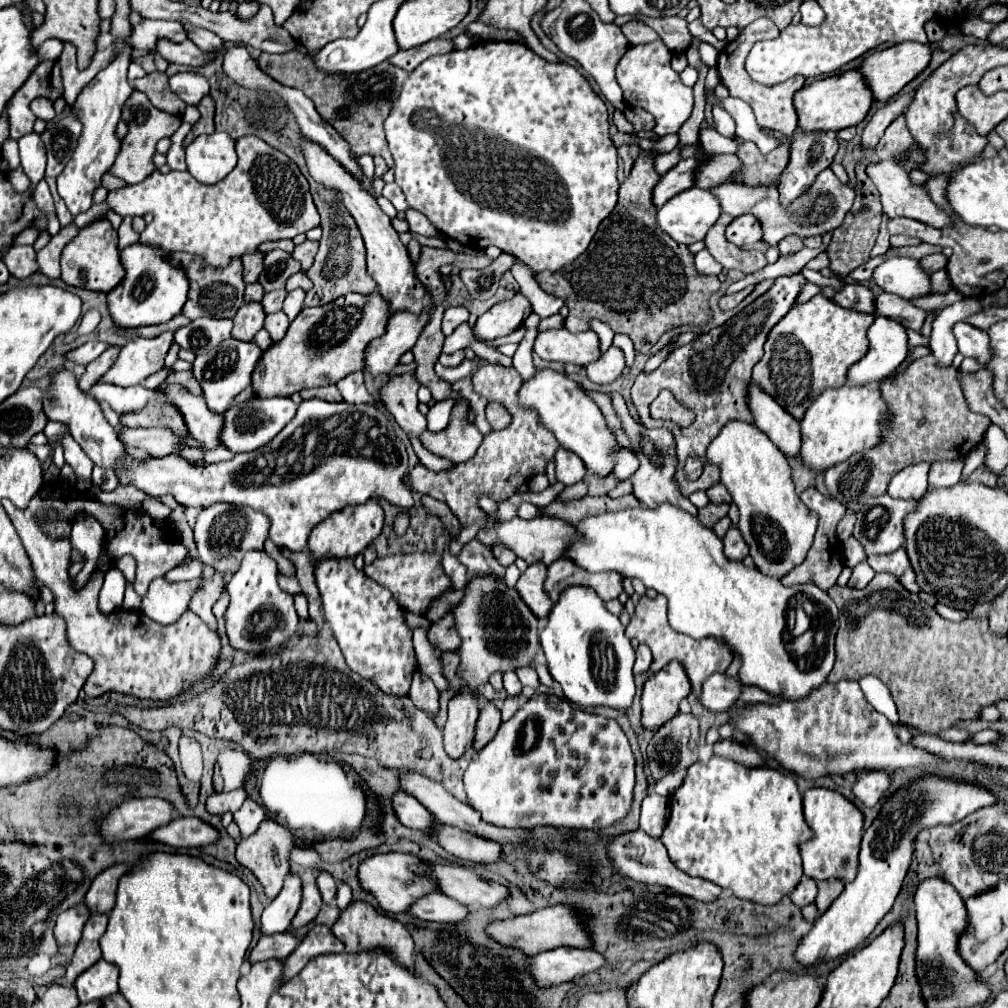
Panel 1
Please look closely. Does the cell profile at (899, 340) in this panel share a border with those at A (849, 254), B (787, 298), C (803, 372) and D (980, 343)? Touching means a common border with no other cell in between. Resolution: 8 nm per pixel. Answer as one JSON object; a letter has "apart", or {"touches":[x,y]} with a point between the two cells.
{"A":"apart","B":"apart","C":{"touches":[864,353]},"D":"apart"}

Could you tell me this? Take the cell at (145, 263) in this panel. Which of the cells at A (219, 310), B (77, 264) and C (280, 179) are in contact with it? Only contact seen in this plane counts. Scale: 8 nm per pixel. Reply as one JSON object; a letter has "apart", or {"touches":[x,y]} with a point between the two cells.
{"A":{"touches":[184,274]},"B":{"touches":[123,274]},"C":{"touches":[152,247]}}

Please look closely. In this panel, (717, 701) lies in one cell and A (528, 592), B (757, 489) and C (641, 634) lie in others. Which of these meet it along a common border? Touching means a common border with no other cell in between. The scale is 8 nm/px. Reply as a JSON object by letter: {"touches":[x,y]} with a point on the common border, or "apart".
{"A":"apart","B":"apart","C":{"touches":[706,679]}}

